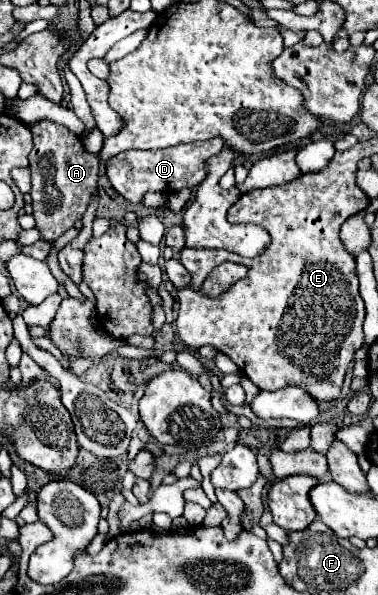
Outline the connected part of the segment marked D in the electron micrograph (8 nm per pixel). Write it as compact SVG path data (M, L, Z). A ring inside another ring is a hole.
M215 137L203 143L187 143L167 149L151 149L151 151L123 151L107 161L107 177L113 185L113 189L123 195L129 203L141 203L143 195L149 191L163 191L163 193L175 193L183 187L195 189L199 183L207 179L207 157L213 157L223 149L223 139Z

